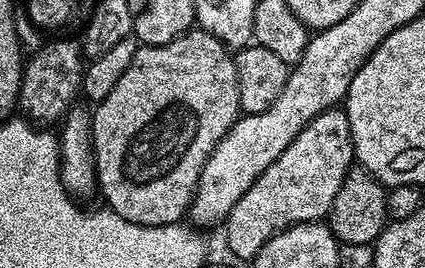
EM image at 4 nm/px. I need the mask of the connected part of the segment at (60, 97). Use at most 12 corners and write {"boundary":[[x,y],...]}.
{"boundary":[[75,40],[47,42],[25,60],[21,114],[57,124],[79,98]]}

